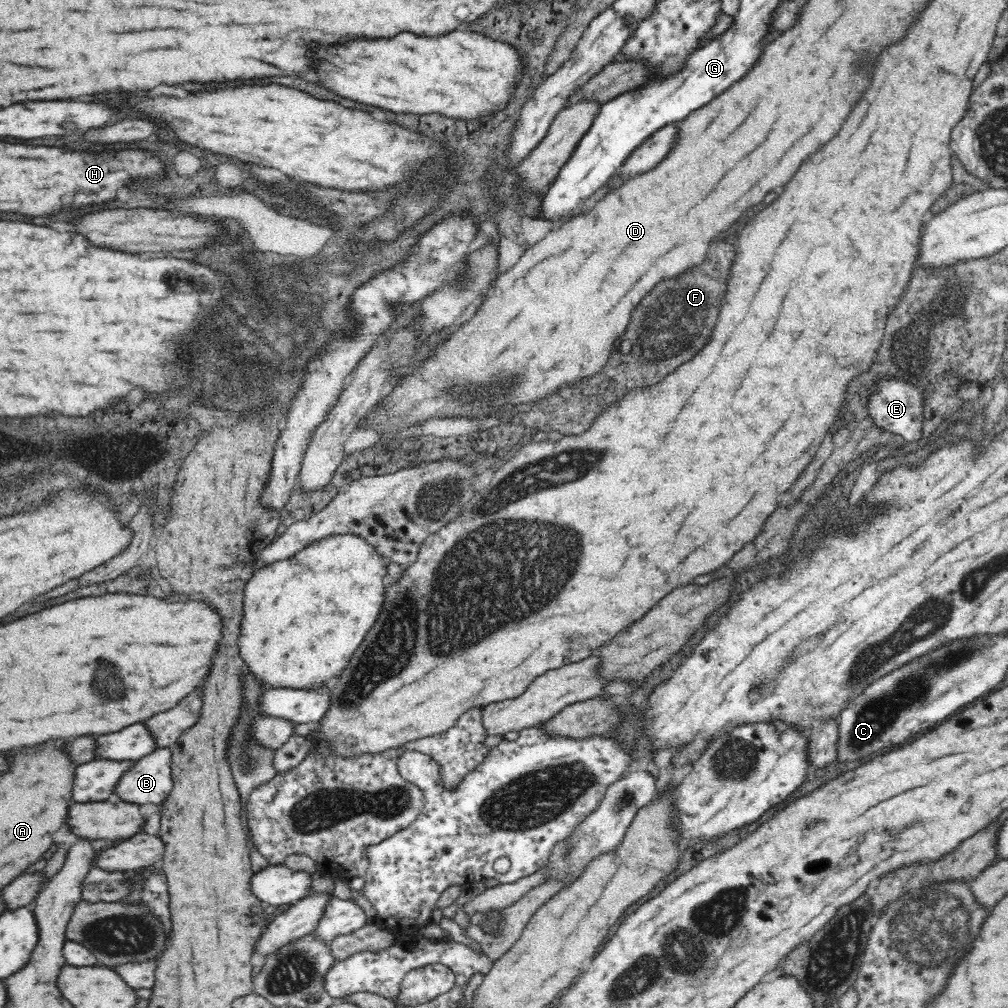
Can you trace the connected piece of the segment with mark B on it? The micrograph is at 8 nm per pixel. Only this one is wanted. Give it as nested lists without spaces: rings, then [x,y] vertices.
[[[169,747],[140,757],[120,776],[112,793],[133,805],[162,804],[172,790],[171,758]]]

